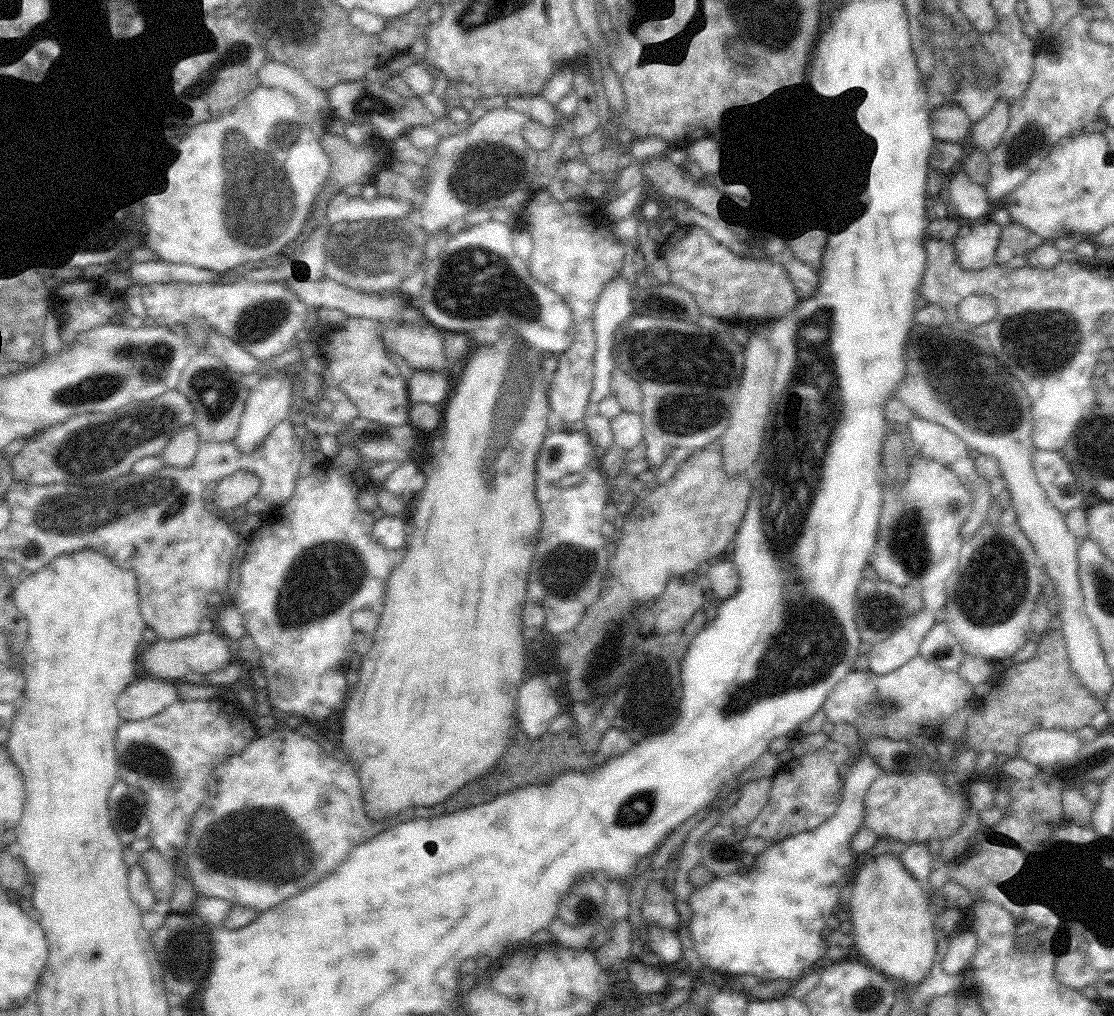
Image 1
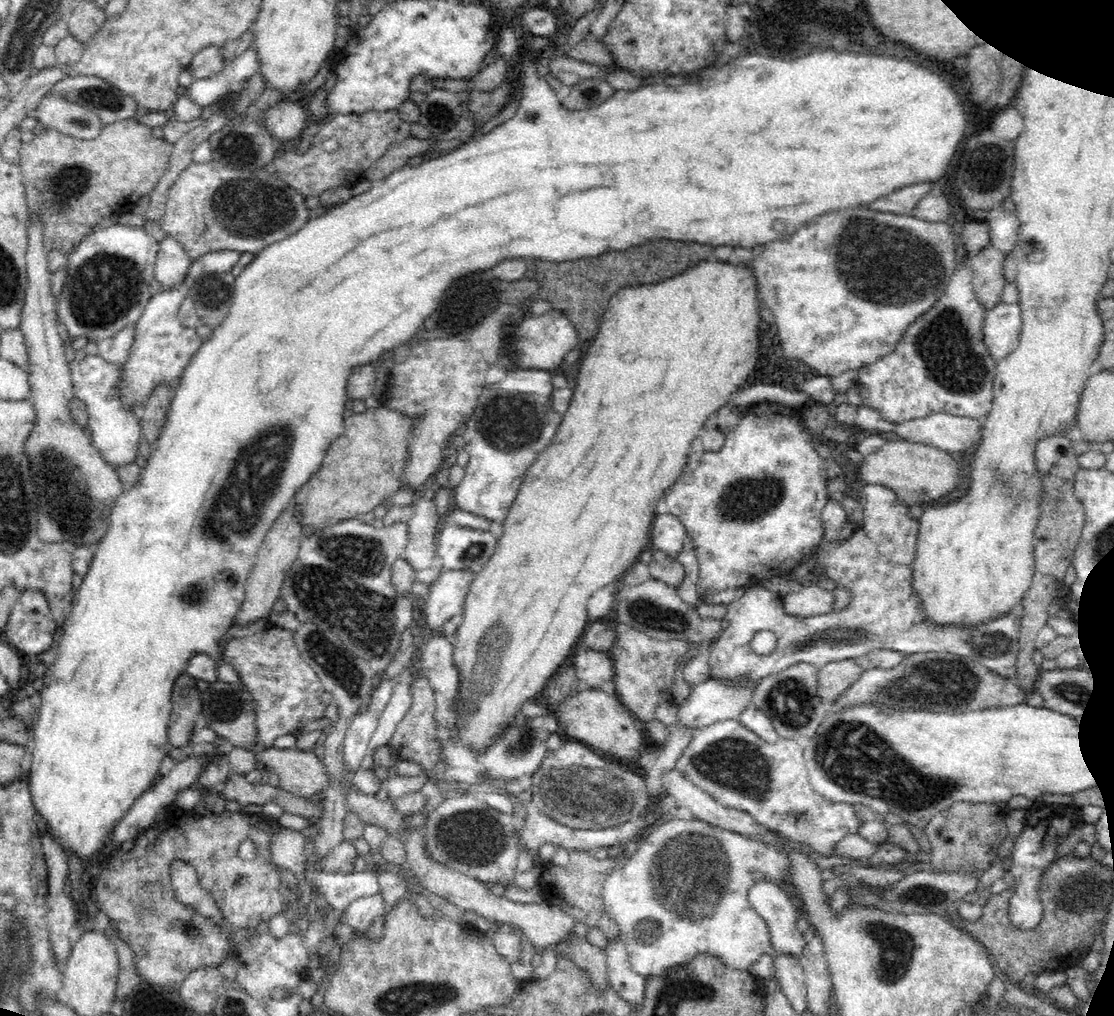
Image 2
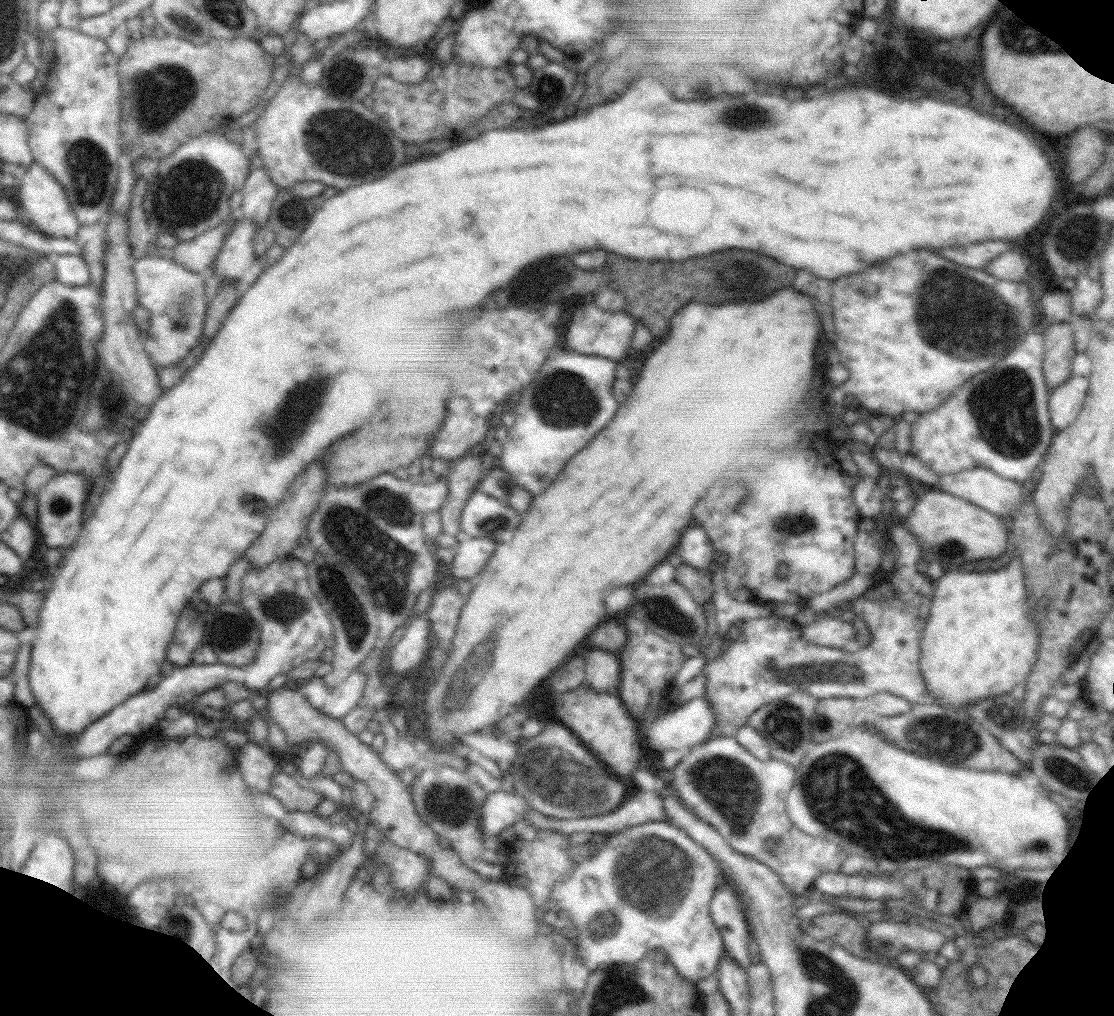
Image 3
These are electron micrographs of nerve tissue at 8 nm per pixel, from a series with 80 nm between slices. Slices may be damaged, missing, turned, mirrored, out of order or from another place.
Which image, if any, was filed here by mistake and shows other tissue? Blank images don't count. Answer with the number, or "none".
none

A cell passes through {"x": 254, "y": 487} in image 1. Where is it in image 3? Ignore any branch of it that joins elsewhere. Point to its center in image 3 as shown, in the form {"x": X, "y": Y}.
{"x": 834, "y": 631}

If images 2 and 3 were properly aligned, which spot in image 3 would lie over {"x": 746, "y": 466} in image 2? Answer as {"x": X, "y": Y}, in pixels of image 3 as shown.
{"x": 785, "y": 491}

